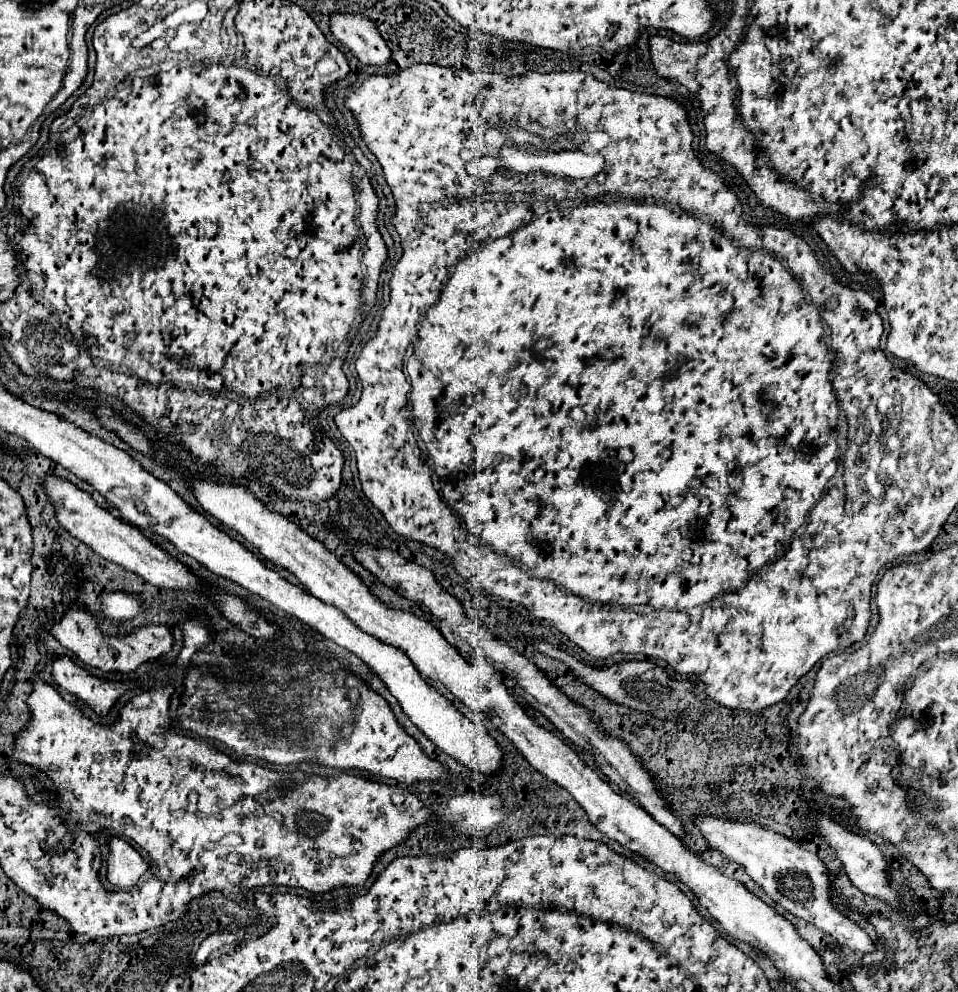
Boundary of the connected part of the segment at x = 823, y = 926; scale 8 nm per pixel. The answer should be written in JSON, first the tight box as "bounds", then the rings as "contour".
{"bounds":[693,815,875,953],"contour":[[[693,815],[693,823],[701,831],[701,835],[705,837],[711,849],[719,851],[729,861],[739,863],[747,871],[747,875],[757,885],[761,885],[763,891],[783,909],[787,909],[795,917],[813,923],[821,931],[829,933],[835,941],[839,941],[841,945],[853,951],[863,951],[863,953],[875,951],[871,937],[857,923],[847,919],[831,905],[827,869],[815,853],[801,849],[789,837],[765,829],[763,825],[757,823],[741,823],[741,821],[715,817],[715,815]]]}

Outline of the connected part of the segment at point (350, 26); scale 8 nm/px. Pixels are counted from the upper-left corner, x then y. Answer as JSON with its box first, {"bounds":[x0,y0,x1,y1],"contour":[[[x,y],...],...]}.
{"bounds":[331,13,391,67],"contour":[[[349,13],[331,15],[331,33],[363,65],[383,67],[391,63],[391,49],[379,35],[377,27],[363,15],[349,15]]]}

